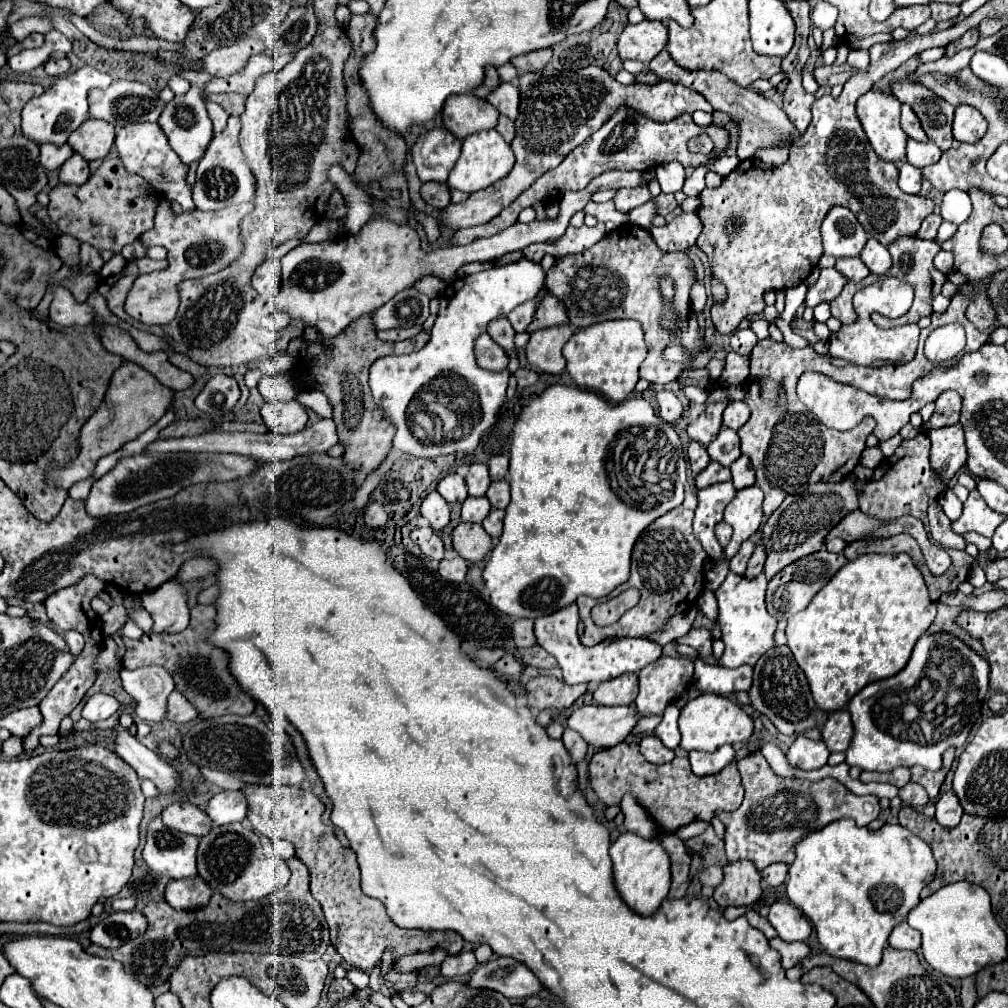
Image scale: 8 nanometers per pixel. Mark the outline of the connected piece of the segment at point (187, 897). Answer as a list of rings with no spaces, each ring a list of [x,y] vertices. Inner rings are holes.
[[[202,876],[170,880],[166,886],[166,902],[176,910],[196,910],[208,904],[212,890],[204,884]]]

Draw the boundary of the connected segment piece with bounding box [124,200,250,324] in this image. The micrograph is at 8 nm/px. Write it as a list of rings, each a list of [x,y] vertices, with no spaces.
[[[160,200],[156,208],[154,228],[144,232],[140,240],[146,246],[164,246],[168,250],[170,266],[166,270],[155,271],[139,276],[128,293],[124,308],[126,312],[142,324],[168,324],[176,317],[180,299],[178,284],[184,280],[202,278],[214,272],[220,272],[230,262],[234,262],[242,254],[242,238],[240,238],[240,220],[250,212],[250,204],[228,206],[216,212],[182,212],[174,214],[170,210],[168,200]]]

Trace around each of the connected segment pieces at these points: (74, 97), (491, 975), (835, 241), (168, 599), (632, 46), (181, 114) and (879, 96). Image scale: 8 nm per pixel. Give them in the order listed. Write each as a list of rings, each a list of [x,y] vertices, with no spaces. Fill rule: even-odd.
[[[84,66],[76,70],[74,74],[68,74],[60,78],[54,86],[50,86],[42,96],[32,98],[24,110],[22,110],[22,132],[34,140],[36,144],[52,142],[52,144],[64,144],[68,136],[86,120],[88,110],[88,92],[94,88],[108,88],[112,84],[112,78],[108,74],[98,72],[92,66]]]
[[[494,958],[478,966],[466,986],[488,988],[504,994],[506,998],[526,998],[542,992],[538,978],[522,962],[512,958]]]
[[[838,206],[828,212],[822,222],[822,242],[824,254],[834,258],[842,256],[860,256],[868,236],[856,216],[848,208]]]
[[[176,580],[164,582],[154,592],[144,592],[140,600],[152,616],[152,632],[176,634],[188,626],[190,612],[186,606],[186,590]]]
[[[642,20],[640,24],[628,24],[618,38],[618,52],[622,60],[638,60],[648,64],[664,50],[668,42],[668,30],[664,22]]]
[[[192,82],[192,88],[188,90],[188,94],[176,96],[172,102],[168,102],[164,112],[160,114],[158,124],[164,130],[164,134],[168,136],[172,150],[178,154],[178,158],[184,164],[192,164],[194,160],[200,160],[214,136],[212,134],[212,120],[208,118],[204,98],[202,98],[202,84]]]
[[[870,90],[858,98],[858,118],[882,160],[900,162],[906,156],[908,136],[900,128],[900,102],[882,90]]]

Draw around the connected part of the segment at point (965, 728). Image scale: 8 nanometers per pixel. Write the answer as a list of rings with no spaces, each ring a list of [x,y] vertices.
[[[926,632],[916,642],[910,662],[904,666],[904,670],[900,670],[892,678],[868,684],[848,702],[848,712],[854,724],[854,738],[850,748],[846,750],[846,764],[876,772],[890,772],[898,766],[924,766],[926,770],[938,770],[942,764],[942,752],[948,746],[962,746],[972,724],[980,716],[980,704],[986,700],[988,692],[988,676],[988,662],[972,652],[964,642],[944,632]]]

